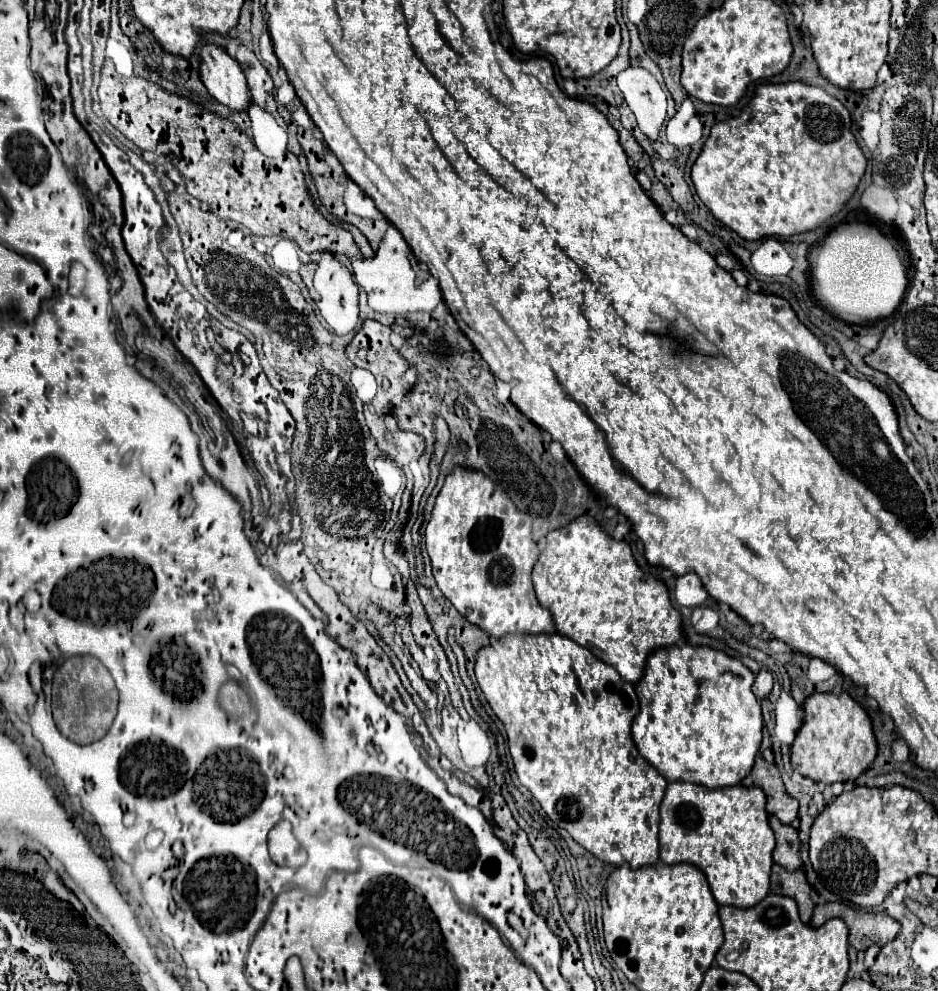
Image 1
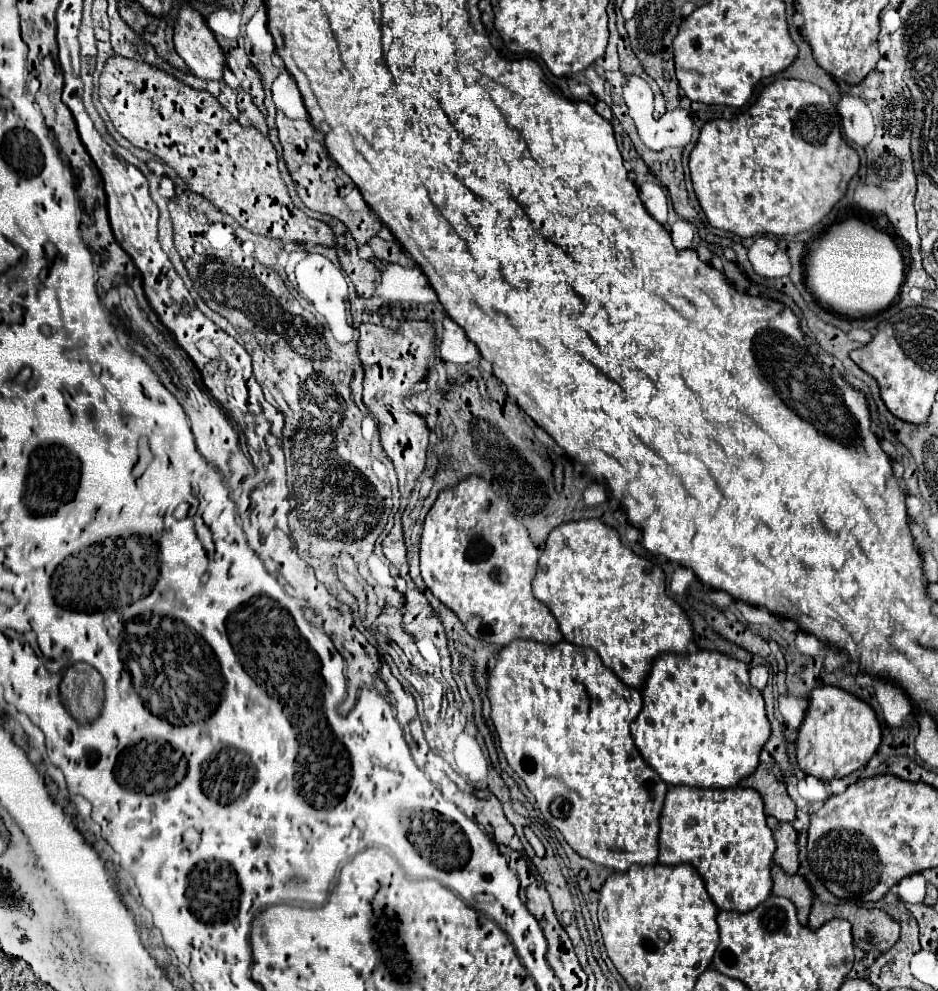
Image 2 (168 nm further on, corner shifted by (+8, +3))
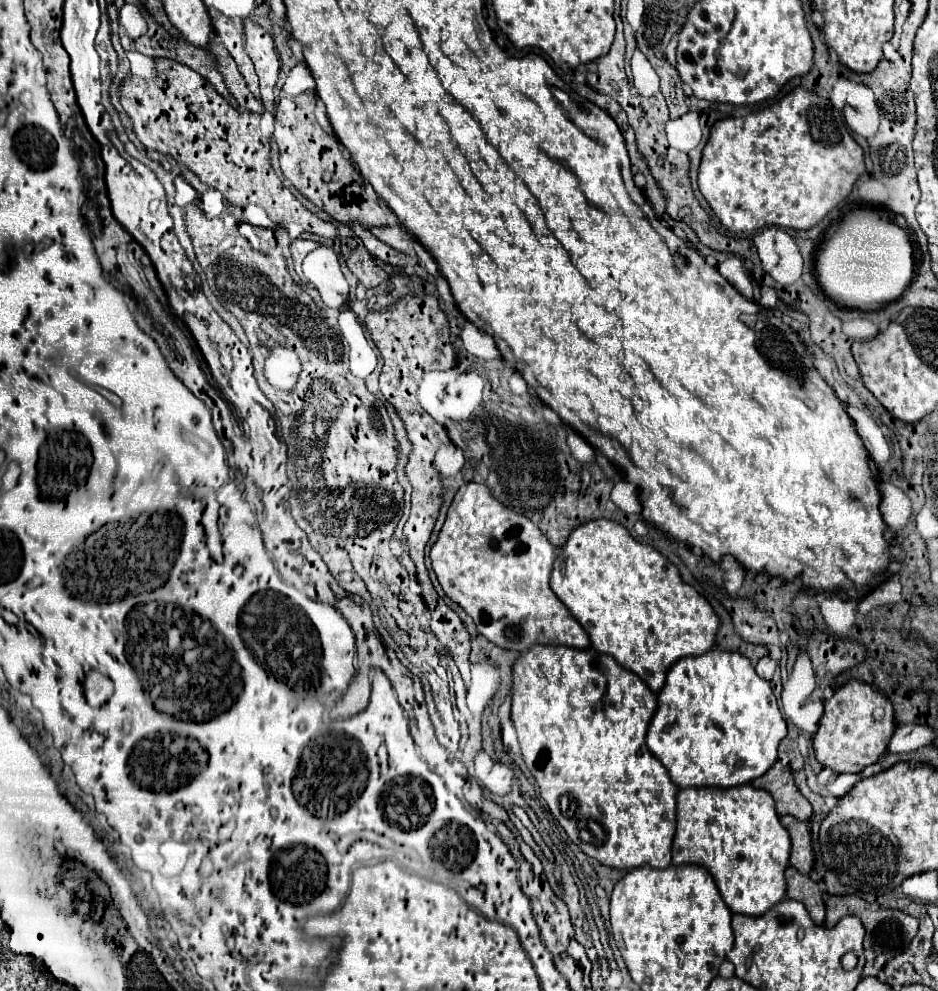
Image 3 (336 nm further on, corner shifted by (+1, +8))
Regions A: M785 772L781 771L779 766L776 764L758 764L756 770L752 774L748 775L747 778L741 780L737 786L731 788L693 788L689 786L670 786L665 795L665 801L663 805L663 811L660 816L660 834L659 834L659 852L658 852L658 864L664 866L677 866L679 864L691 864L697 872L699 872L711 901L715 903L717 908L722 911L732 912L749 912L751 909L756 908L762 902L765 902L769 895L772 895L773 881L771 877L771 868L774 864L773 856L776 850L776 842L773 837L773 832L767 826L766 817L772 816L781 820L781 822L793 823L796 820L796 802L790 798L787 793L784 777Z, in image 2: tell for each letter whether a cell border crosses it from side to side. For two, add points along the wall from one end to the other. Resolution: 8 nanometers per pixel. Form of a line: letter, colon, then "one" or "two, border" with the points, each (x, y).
A: two, border (737, 785), (750, 787), (759, 794), (766, 816)

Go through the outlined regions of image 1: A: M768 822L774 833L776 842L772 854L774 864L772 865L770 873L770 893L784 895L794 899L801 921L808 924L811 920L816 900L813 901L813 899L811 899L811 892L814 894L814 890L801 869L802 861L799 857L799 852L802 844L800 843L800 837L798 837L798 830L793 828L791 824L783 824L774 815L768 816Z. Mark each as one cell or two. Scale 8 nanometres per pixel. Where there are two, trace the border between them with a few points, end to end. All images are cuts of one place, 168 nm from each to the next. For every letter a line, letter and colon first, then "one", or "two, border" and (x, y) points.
A: two, border (774, 863), (776, 862), (788, 870), (800, 868)

